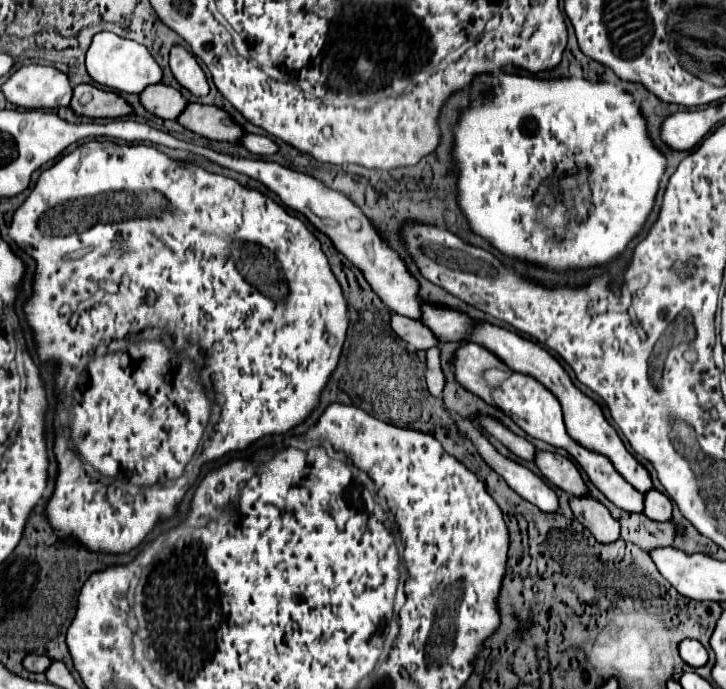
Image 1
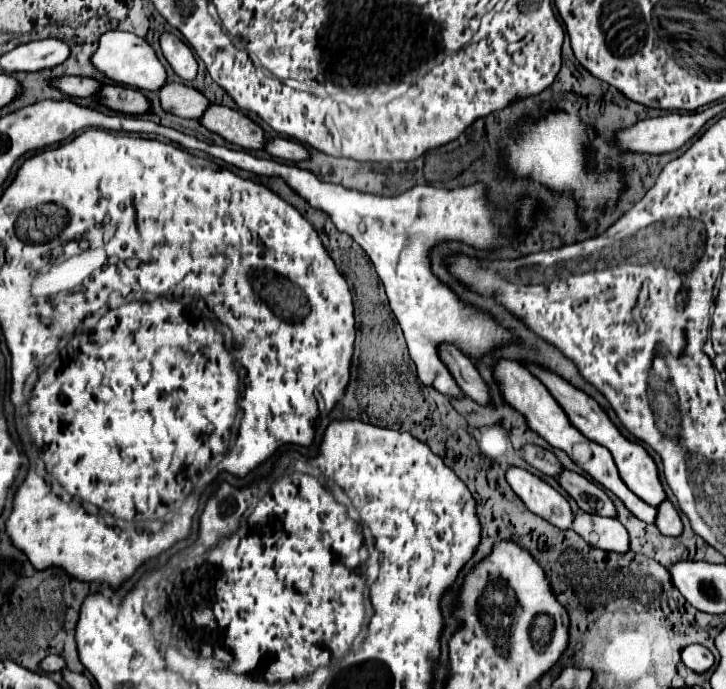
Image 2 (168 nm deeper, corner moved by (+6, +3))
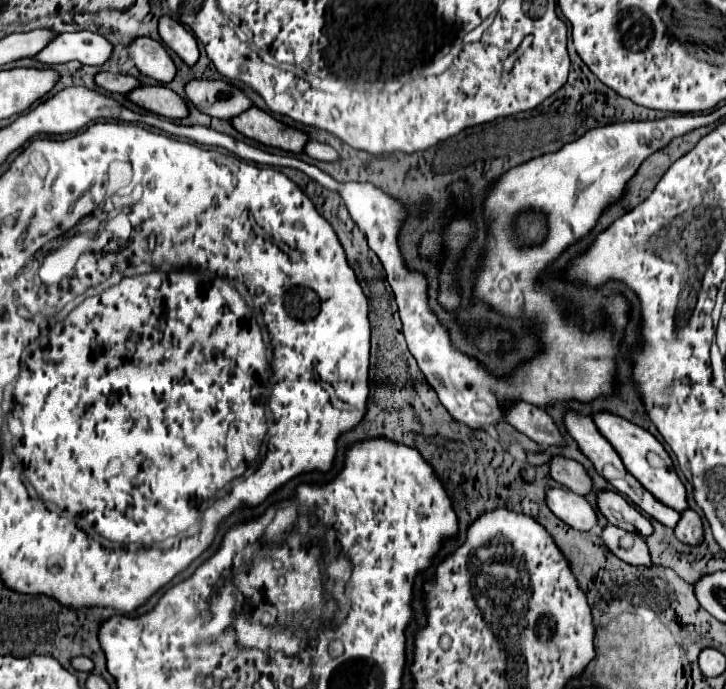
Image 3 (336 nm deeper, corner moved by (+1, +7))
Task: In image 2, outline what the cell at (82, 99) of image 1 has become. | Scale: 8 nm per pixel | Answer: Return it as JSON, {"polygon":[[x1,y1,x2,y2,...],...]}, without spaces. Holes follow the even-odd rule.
{"polygon":[[102,85,98,97,104,107,126,115,140,115,150,107,148,99,140,91,122,85]]}

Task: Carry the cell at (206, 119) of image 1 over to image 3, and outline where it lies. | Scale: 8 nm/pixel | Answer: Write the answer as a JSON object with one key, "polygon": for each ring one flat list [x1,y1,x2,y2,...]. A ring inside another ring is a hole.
{"polygon":[[251,107,239,117,233,117,233,127,249,139,291,153,301,153,305,149,305,143,309,141,309,135,305,131,289,127,257,107]]}

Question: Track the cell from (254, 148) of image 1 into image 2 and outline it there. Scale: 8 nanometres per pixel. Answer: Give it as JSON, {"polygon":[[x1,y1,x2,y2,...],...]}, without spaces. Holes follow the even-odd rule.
{"polygon":[[280,137,266,141,264,151,272,157,280,157,280,159,286,159,286,161,308,159,308,151,300,143,290,141,290,139,280,139]]}

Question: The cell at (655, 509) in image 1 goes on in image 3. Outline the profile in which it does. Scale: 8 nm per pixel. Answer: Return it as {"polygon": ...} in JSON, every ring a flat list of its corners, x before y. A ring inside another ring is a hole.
{"polygon":[[687,509,681,513,681,521,675,527,675,537,679,541,683,541,685,545,699,545,701,537,703,537,703,521,701,517]]}

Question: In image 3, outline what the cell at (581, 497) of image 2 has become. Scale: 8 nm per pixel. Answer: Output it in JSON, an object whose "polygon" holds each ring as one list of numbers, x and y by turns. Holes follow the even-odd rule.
{"polygon":[[601,491,597,505,599,505,599,511,609,519,611,525,637,533,641,537,649,537,649,533,653,533,651,519,643,515,639,509,635,509,633,505,629,505,619,493]]}

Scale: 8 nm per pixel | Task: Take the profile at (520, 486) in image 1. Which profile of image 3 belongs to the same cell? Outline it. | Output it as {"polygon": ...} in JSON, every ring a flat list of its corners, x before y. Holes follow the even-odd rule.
{"polygon":[[549,489,547,491,549,509,567,525,579,531,589,531,597,525,597,511,591,503,567,489]]}

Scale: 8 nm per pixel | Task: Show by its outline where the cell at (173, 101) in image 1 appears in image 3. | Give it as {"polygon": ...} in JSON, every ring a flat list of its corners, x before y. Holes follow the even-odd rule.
{"polygon":[[195,79,185,87,187,99,205,115,233,119,253,107,253,101,235,83,227,79]]}

